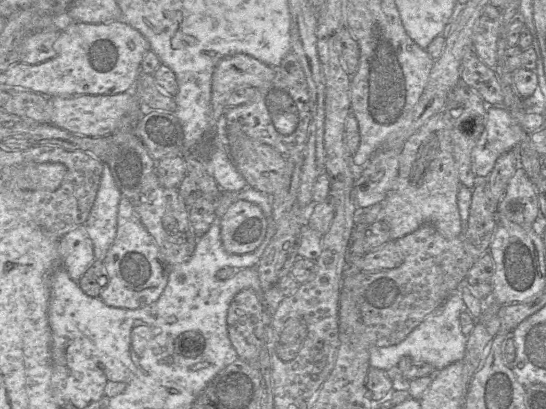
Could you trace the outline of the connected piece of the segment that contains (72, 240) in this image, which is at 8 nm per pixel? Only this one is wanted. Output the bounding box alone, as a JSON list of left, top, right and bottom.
[58,225,95,281]

